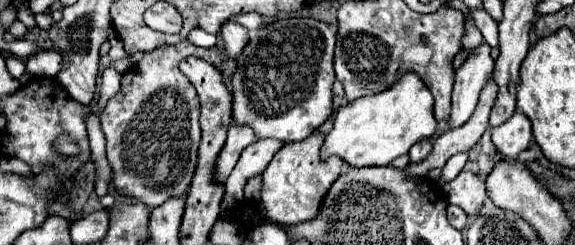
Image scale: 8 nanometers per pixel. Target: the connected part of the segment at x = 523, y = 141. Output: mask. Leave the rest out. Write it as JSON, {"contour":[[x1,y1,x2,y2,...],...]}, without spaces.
{"contour":[[516,112,508,122,492,128,492,142,504,158,516,158,532,142,530,120,522,112]]}

